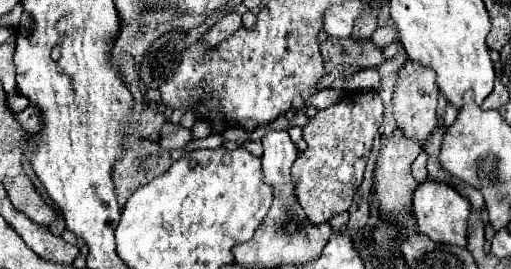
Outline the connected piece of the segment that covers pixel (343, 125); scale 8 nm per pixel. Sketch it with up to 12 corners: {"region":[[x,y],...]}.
{"region":[[375,91],[317,111],[293,163],[311,223],[349,209],[383,121]]}

